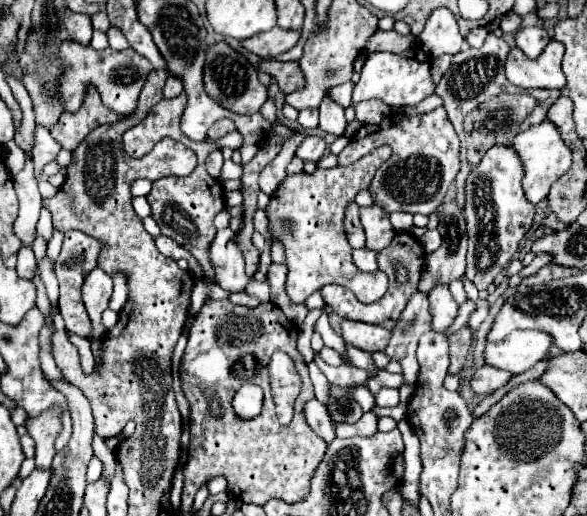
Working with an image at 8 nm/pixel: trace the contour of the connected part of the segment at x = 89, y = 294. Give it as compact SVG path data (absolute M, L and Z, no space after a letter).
M95 268L83 284L83 302L85 308L89 312L89 318L93 322L93 338L91 338L91 350L96 361L101 359L100 347L103 338L103 324L101 324L101 314L103 310L109 308L109 300L111 300L111 292L113 292L113 282L111 276L101 270Z

